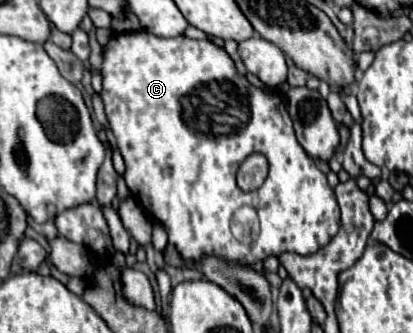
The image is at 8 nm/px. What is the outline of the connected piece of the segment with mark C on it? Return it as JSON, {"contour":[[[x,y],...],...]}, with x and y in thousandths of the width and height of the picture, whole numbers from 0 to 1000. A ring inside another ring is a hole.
{"contour":[[[334,90],[334,96],[315,96],[315,102],[281,102],[252,138],[247,228],[252,228],[247,300],[252,300],[262,372],[266,372],[271,396],[276,396],[276,408],[281,408],[286,450],[295,456],[295,474],[300,474],[300,492],[305,492],[305,517],[300,517],[305,559],[310,559],[315,583],[349,619],[349,631],[378,667],[387,667],[402,685],[407,727],[426,745],[426,757],[436,763],[441,781],[484,793],[494,769],[523,769],[523,775],[538,775],[547,787],[581,787],[581,799],[610,799],[620,787],[644,781],[649,769],[678,769],[688,757],[712,757],[712,763],[726,763],[726,769],[765,763],[775,745],[785,745],[809,715],[809,703],[818,697],[818,679],[823,679],[823,631],[818,631],[809,577],[794,559],[789,529],[760,492],[760,480],[746,474],[746,462],[731,450],[731,438],[722,438],[722,420],[717,420],[712,384],[707,384],[707,354],[697,342],[688,294],[668,270],[649,276],[644,264],[605,252],[596,240],[596,228],[581,228],[571,198],[567,198],[567,186],[562,186],[562,174],[552,168],[552,156],[542,144],[513,132],[508,120],[460,120],[450,108],[378,114],[373,102],[363,102],[354,90]],[[605,462],[639,462],[649,474],[649,535],[639,541],[639,553],[620,577],[615,571],[610,577],[586,577],[571,559],[571,511]],[[591,613],[610,619],[625,637],[625,655],[630,655],[630,703],[625,703],[625,715],[610,733],[571,727],[562,715],[562,697],[557,697],[557,655],[562,655],[567,631],[576,619],[591,619]]]}

